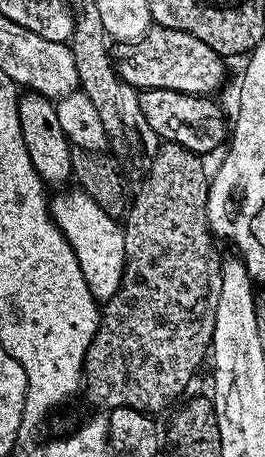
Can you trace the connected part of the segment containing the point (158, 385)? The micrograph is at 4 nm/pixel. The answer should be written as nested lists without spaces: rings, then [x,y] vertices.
[[[161,142],[153,157],[151,166],[146,170],[144,179],[144,199],[148,202],[148,207],[127,208],[126,218],[123,220],[124,229],[124,282],[110,297],[102,307],[102,326],[96,330],[94,341],[84,358],[84,373],[82,376],[82,395],[88,398],[88,403],[92,407],[136,407],[139,411],[157,413],[164,410],[172,401],[179,400],[185,394],[184,386],[196,375],[196,370],[200,366],[205,366],[206,356],[212,346],[212,334],[214,333],[214,321],[216,320],[216,310],[218,309],[218,296],[222,294],[222,273],[220,264],[222,255],[216,252],[216,247],[212,244],[213,228],[208,221],[208,185],[210,182],[210,171],[204,168],[205,160],[199,155],[195,155],[190,149],[186,149],[177,143]]]

